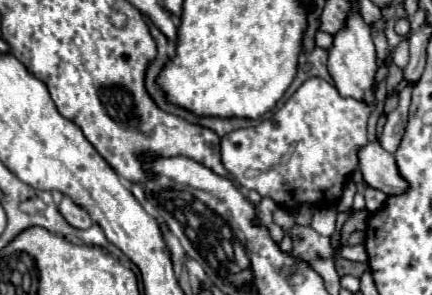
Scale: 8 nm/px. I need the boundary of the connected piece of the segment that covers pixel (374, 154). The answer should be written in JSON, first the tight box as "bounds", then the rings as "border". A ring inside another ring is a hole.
{"bounds":[358,141,410,197],"border":[[[374,141],[362,147],[358,159],[360,159],[360,171],[364,175],[364,181],[370,187],[386,193],[388,197],[402,195],[408,191],[410,185],[406,183],[406,179],[402,179],[394,155],[384,151],[380,143]]]}

